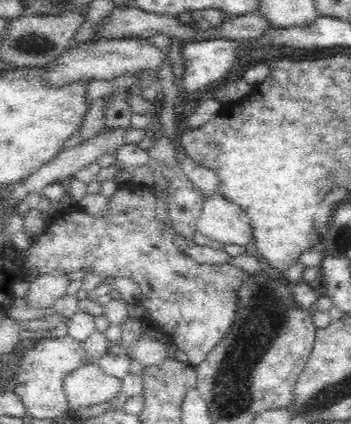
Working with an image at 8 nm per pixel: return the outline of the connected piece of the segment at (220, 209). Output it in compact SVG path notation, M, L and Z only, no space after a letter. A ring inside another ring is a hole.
M221 192L211 194L203 201L196 232L221 244L234 244L254 252L255 237L251 222L235 203L227 201Z

